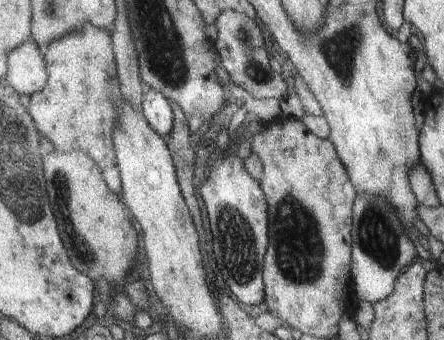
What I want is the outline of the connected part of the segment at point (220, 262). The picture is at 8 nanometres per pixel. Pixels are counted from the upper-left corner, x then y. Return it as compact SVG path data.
M225 156L225 159L215 162L209 178L199 190L203 201L207 202L214 260L223 280L242 304L255 306L265 302L263 258L269 246L269 206L261 184L247 173L239 156Z

